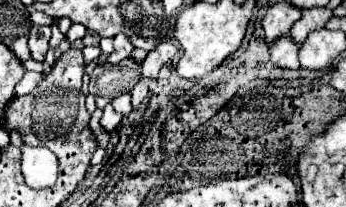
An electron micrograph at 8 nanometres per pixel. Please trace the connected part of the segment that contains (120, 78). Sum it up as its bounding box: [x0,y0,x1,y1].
[90,64,142,108]

